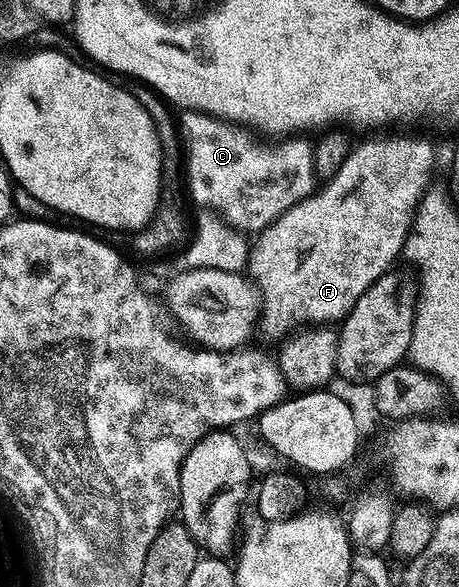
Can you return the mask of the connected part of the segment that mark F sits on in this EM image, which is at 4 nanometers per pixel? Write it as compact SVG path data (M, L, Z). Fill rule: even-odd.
M384 135L373 136L376 137L373 141L364 141L361 145L353 144L351 149L348 150L348 157L345 162L342 163L332 178L325 180L311 197L302 199L297 205L286 210L274 223L270 223L266 228L261 229L255 240L251 242L248 250L246 273L252 284L260 290L262 316L259 318L258 325L260 329L264 328L266 336L284 339L301 327L312 327L317 323L339 323L343 321L345 315L354 307L354 303L358 303L362 291L366 291L366 287L373 285L383 273L389 272L395 266L392 264L395 263L396 257L398 261L398 258L403 254L404 241L412 228L416 206L419 205L425 189L429 188L430 185L428 176L432 173L432 164L436 161L436 153L432 150L431 143L423 141L420 137L380 136Z

